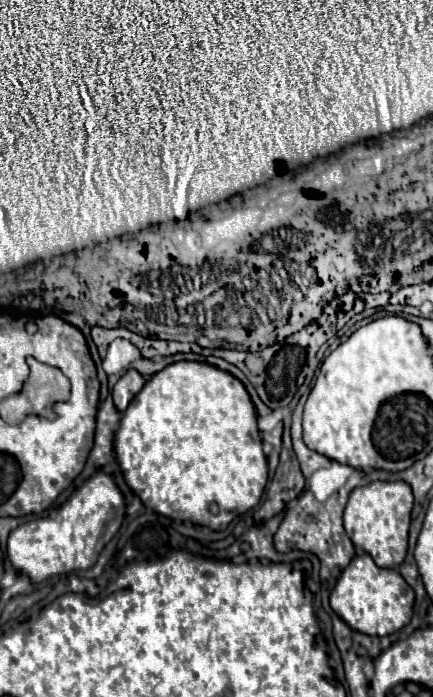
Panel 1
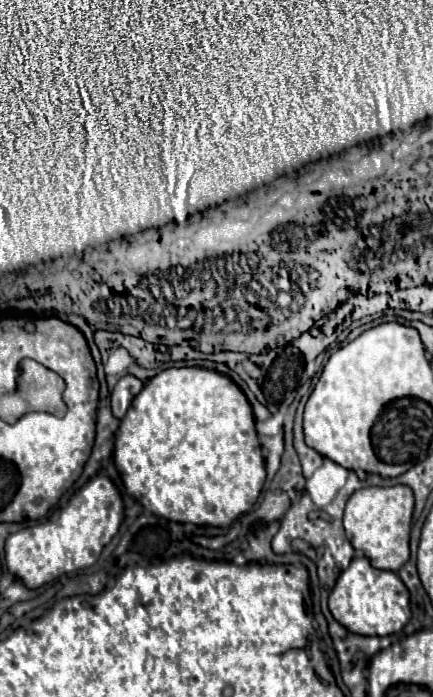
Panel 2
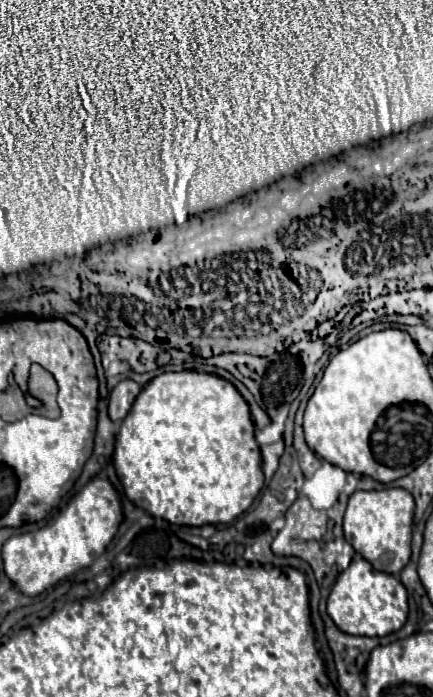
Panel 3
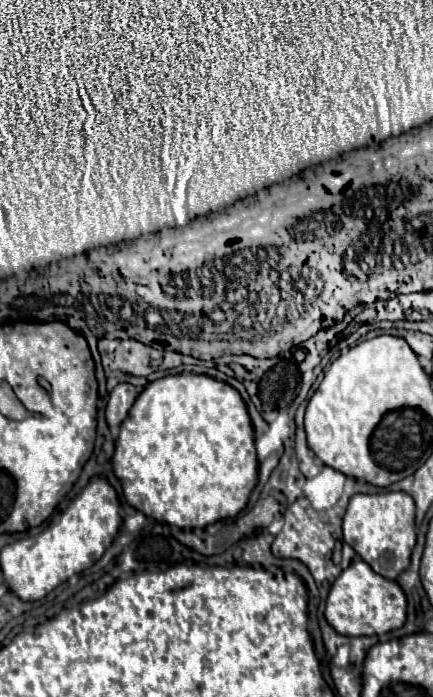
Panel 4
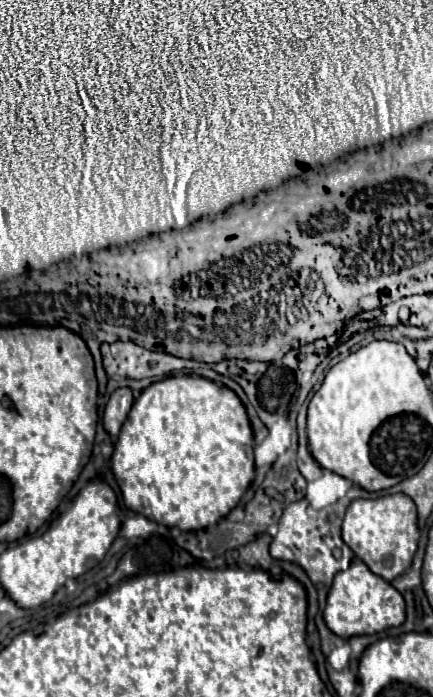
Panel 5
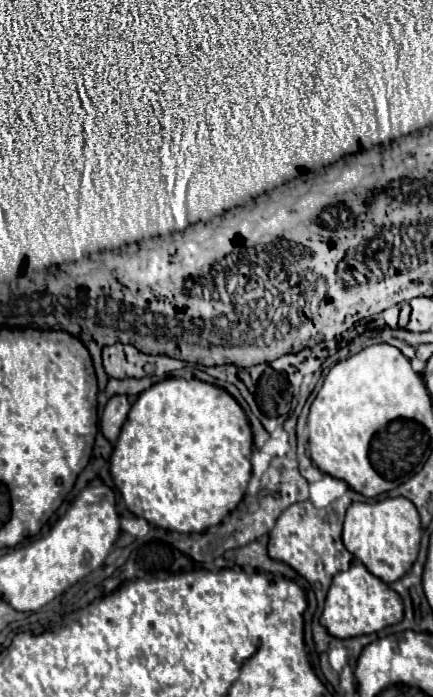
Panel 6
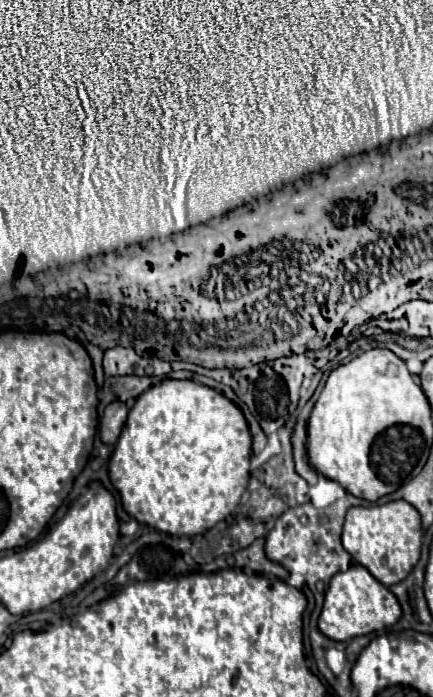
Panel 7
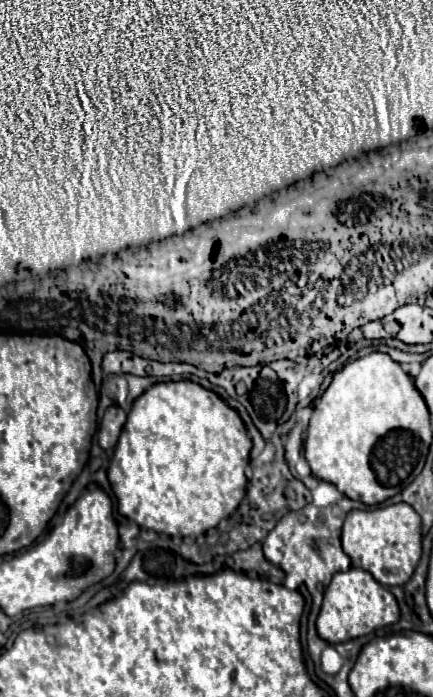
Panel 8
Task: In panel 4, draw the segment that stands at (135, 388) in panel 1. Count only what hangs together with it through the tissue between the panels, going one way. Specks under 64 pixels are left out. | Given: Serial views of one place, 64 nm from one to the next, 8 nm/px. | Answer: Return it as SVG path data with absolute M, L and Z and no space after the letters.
M118 384L108 398L108 406L106 406L106 422L112 430L116 430L122 420L128 416L134 400L136 400L138 392L132 384Z

